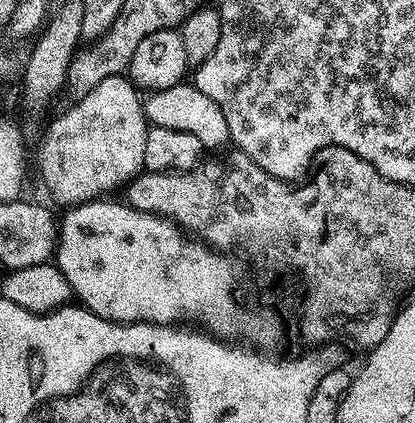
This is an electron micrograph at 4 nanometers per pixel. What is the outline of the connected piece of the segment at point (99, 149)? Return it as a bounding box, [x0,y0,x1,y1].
[37,75,151,207]

